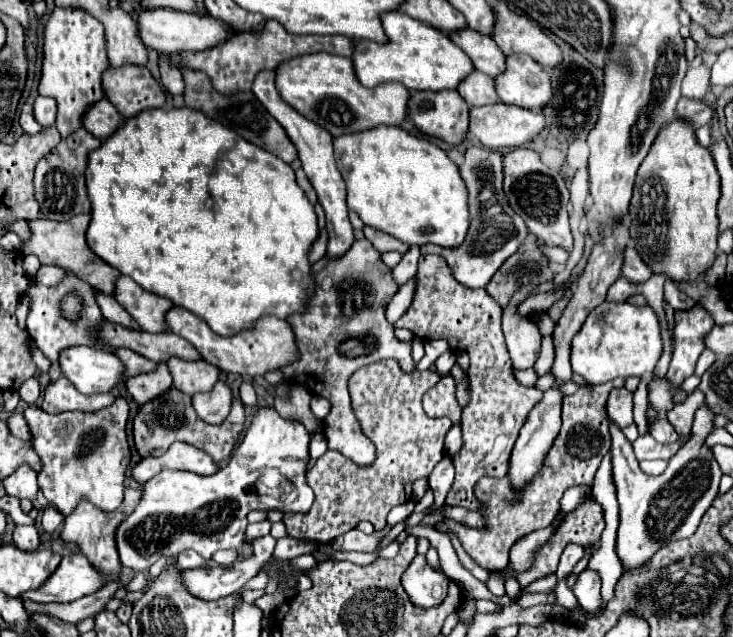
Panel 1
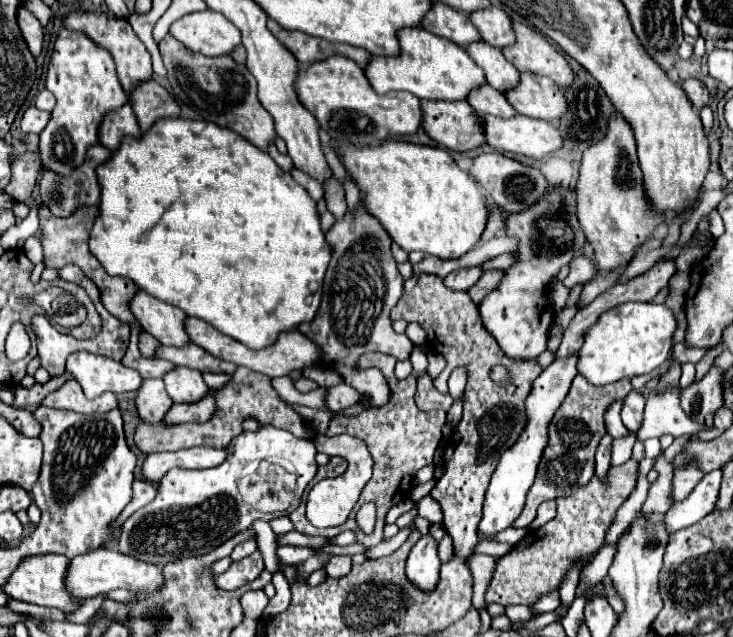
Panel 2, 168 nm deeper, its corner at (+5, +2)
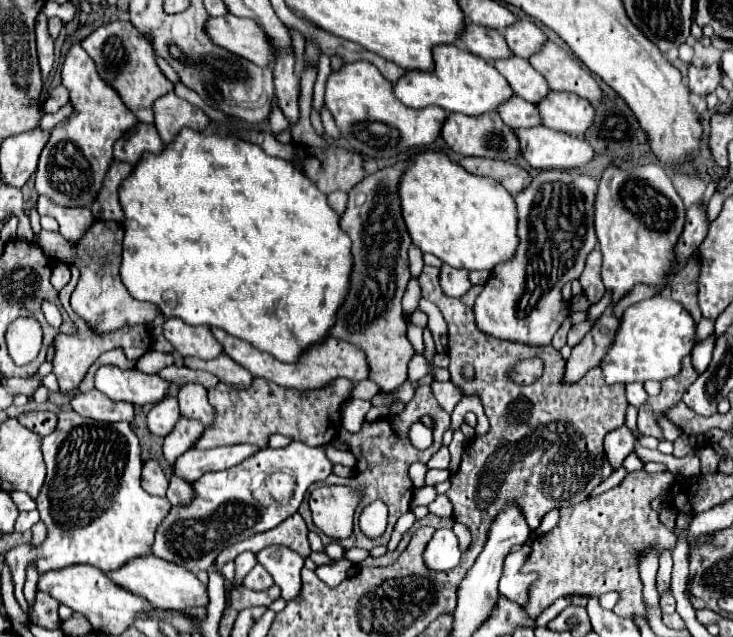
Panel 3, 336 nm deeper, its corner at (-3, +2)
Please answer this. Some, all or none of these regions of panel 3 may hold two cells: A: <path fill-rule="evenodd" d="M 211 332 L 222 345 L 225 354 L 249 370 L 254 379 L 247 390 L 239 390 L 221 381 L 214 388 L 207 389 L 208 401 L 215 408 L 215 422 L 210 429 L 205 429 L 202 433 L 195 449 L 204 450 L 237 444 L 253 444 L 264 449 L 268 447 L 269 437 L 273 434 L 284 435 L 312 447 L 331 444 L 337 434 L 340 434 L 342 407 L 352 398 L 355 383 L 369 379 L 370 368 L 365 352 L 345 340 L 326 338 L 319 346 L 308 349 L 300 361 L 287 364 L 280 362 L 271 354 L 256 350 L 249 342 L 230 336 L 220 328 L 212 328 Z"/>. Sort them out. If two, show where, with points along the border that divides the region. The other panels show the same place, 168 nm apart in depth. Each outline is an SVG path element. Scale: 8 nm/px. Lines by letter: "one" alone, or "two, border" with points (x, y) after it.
A: two, border (254, 377), (264, 377), (298, 391), (319, 389), (337, 377), (345, 377), (354, 383)

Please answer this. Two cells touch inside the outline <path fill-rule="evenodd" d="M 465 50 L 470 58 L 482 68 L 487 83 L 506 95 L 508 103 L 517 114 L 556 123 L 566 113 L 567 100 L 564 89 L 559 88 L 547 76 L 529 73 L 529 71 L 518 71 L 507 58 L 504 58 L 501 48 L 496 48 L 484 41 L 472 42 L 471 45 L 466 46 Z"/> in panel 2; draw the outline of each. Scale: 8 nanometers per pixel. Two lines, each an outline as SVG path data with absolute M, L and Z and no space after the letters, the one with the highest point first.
M484 41L472 42L466 46L466 53L482 68L490 86L507 92L519 81L519 71L502 55L501 48L496 48Z
M519 71L518 83L504 95L513 110L524 117L556 123L566 113L564 89L547 76Z

